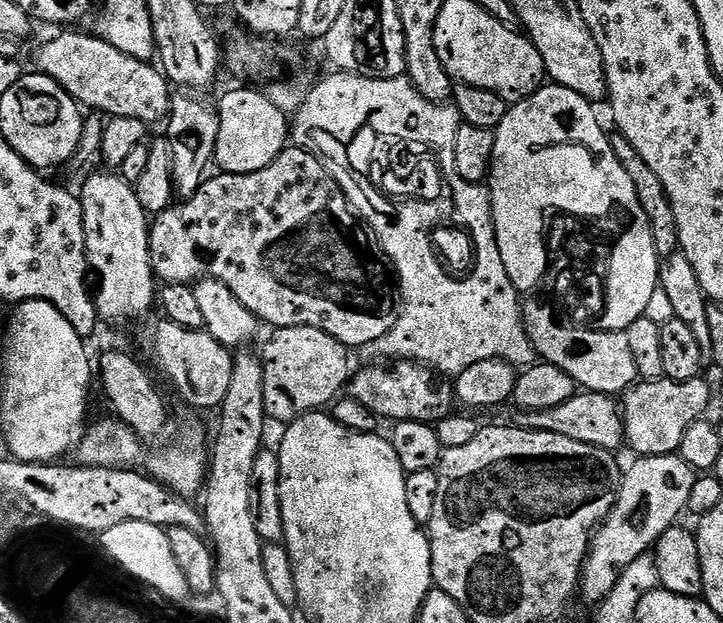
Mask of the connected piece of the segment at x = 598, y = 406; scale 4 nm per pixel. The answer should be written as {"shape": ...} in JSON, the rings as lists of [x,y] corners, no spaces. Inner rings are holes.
{"shape":[[[577,391],[576,395],[566,398],[562,406],[550,406],[550,410],[541,412],[515,413],[517,428],[533,428],[536,432],[562,434],[562,438],[574,438],[574,442],[586,442],[590,446],[598,446],[602,450],[615,453],[616,448],[624,448],[624,414],[621,405],[613,397],[597,392]]]}

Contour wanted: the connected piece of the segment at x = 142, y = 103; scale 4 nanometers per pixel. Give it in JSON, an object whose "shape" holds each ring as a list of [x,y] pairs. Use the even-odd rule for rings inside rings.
{"shape":[[[64,30],[36,52],[36,64],[43,75],[57,80],[77,104],[111,118],[138,118],[149,126],[163,121],[170,112],[170,81],[155,63],[139,60],[114,50],[110,42],[83,30]]]}

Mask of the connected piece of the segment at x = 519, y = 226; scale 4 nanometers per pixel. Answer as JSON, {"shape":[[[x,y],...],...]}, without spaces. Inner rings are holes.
{"shape":[[[549,83],[541,86],[530,96],[525,96],[509,107],[506,118],[494,129],[496,141],[490,169],[490,191],[492,194],[492,221],[498,242],[498,254],[502,254],[502,266],[510,274],[517,292],[532,294],[536,287],[544,284],[546,262],[544,248],[540,248],[540,208],[547,204],[560,204],[572,208],[572,212],[601,212],[611,204],[636,205],[634,182],[614,154],[609,133],[604,133],[596,117],[593,101],[574,94],[574,90],[561,84]]]}

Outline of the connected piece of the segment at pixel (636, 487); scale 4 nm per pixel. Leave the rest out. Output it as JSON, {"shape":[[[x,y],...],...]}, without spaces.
{"shape":[[[679,454],[671,456],[641,456],[633,459],[633,464],[627,465],[623,473],[618,498],[610,510],[610,514],[604,519],[603,524],[596,529],[592,542],[588,546],[588,557],[584,559],[584,570],[580,573],[580,587],[578,589],[582,600],[593,606],[603,604],[605,598],[614,590],[618,578],[638,558],[649,555],[655,549],[658,538],[666,534],[677,523],[680,515],[685,515],[690,502],[690,489],[698,475],[695,468],[688,465]]]}

